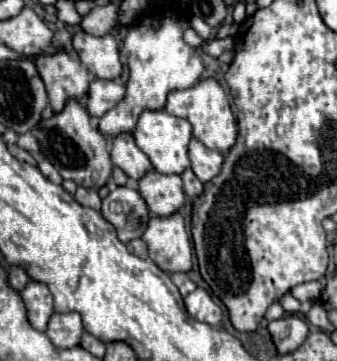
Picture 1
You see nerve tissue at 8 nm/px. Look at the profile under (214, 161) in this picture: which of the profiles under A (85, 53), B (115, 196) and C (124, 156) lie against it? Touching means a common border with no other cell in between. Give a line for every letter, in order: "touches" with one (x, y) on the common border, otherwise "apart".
A: apart
B: apart
C: apart

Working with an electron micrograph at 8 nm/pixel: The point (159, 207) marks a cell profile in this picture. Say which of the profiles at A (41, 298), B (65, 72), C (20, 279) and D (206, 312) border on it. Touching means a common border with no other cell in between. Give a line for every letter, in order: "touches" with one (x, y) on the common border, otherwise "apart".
A: apart
B: apart
C: apart
D: apart

